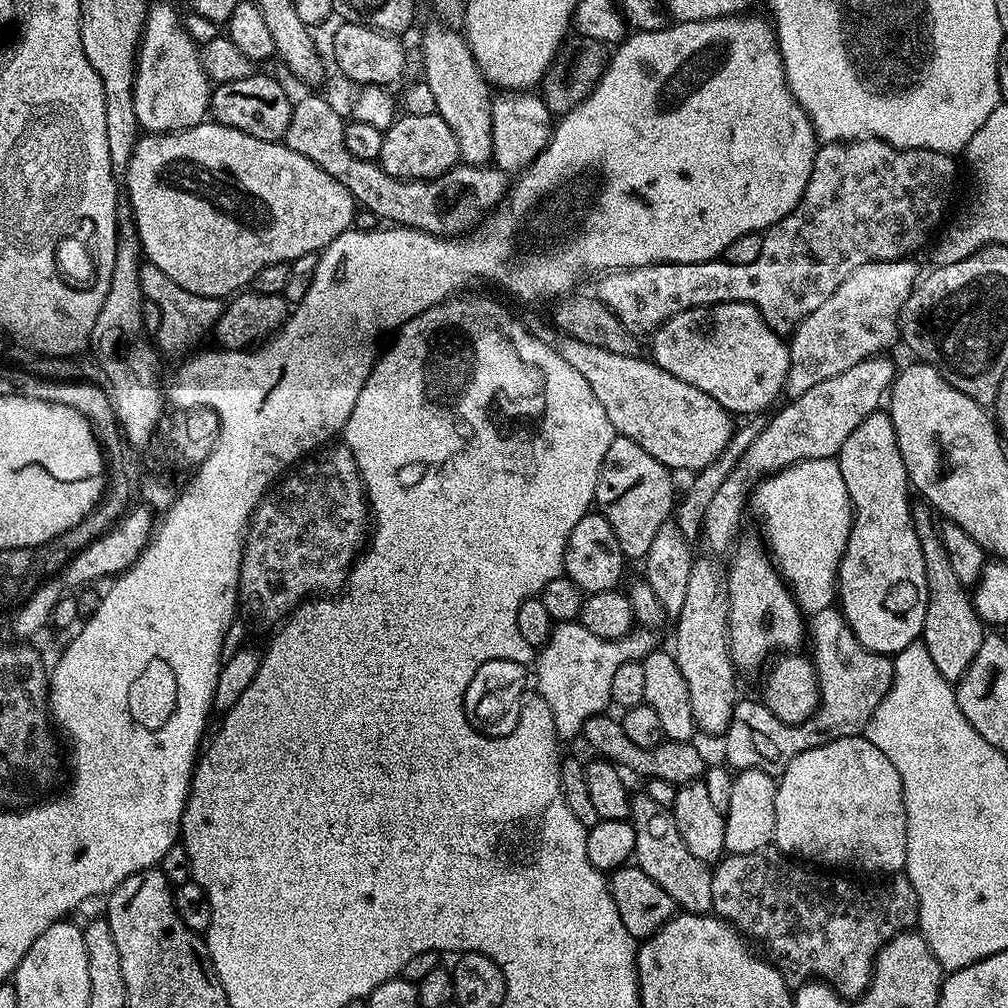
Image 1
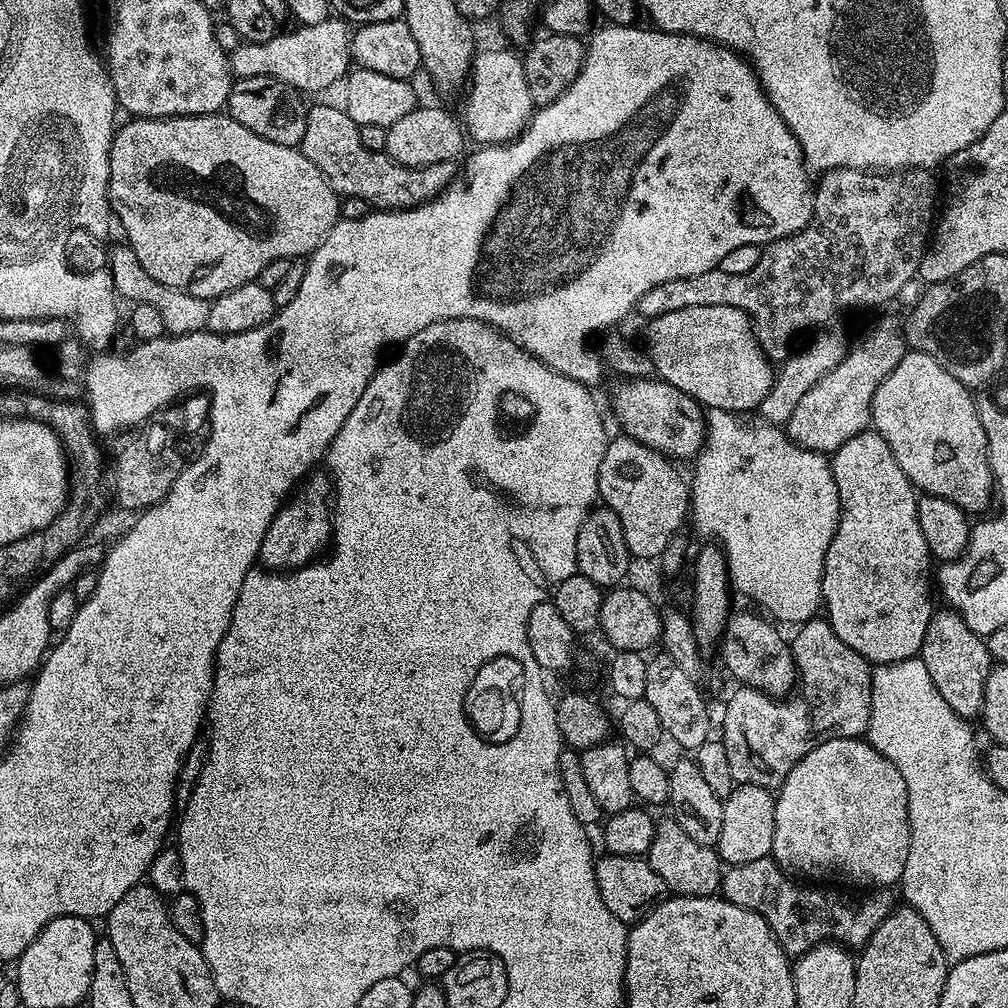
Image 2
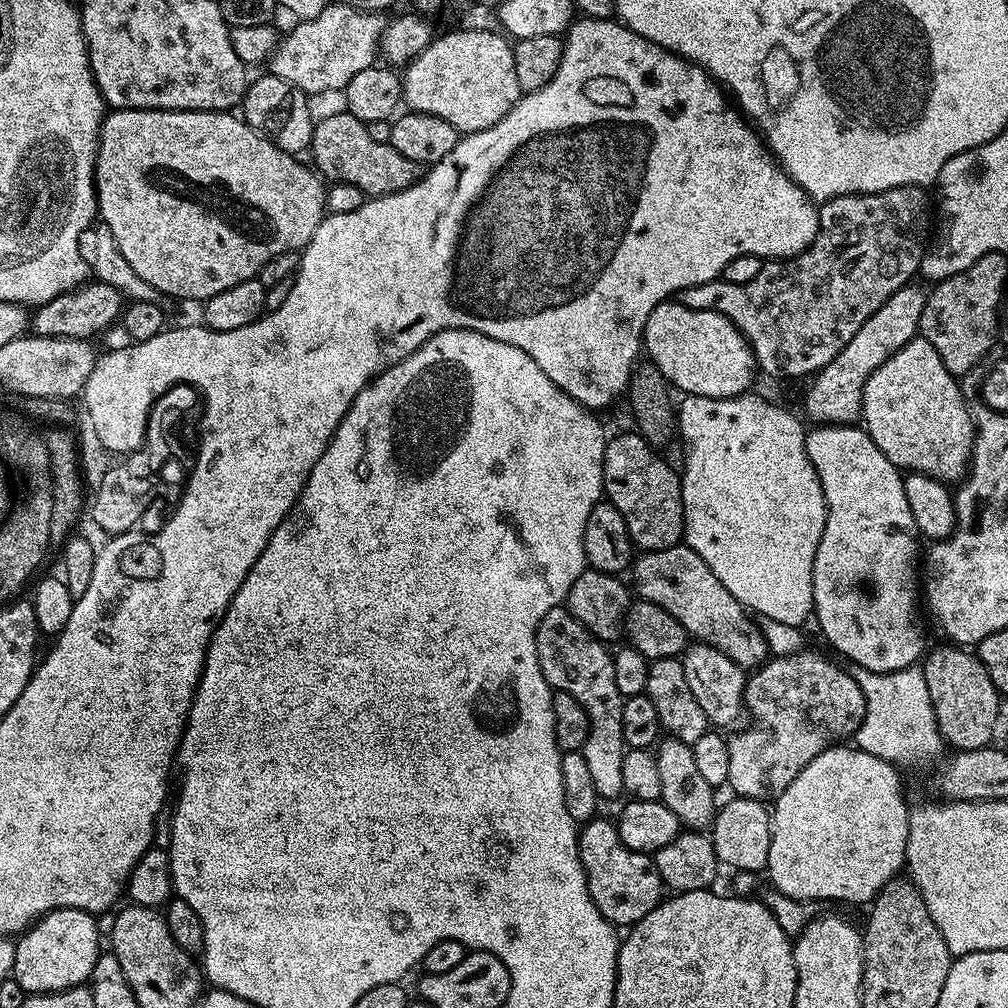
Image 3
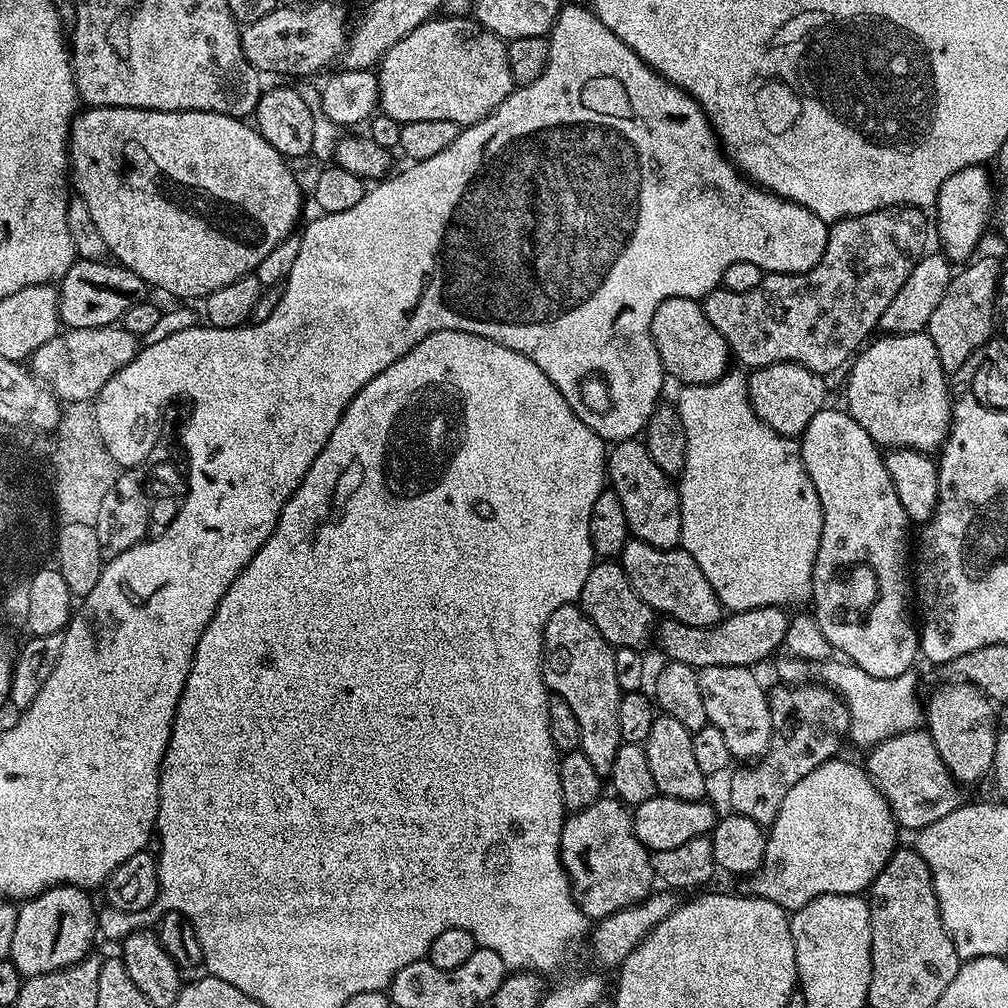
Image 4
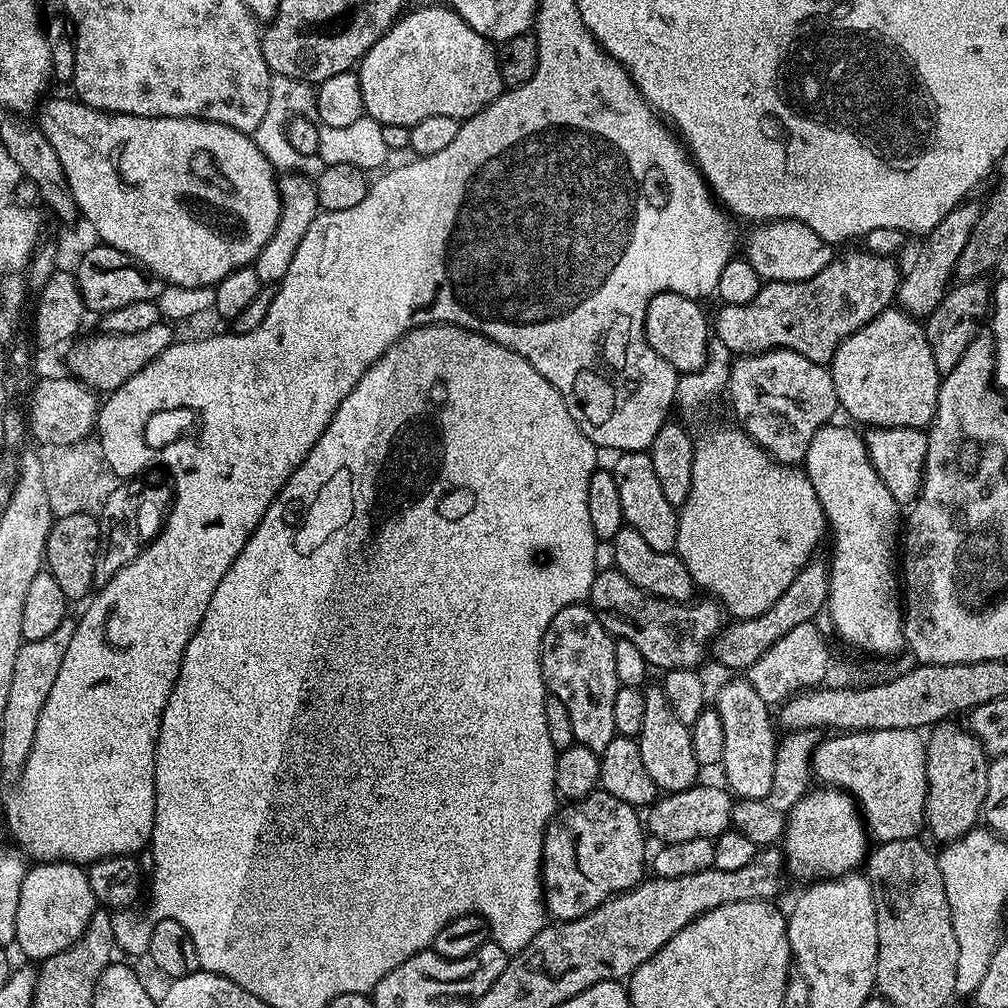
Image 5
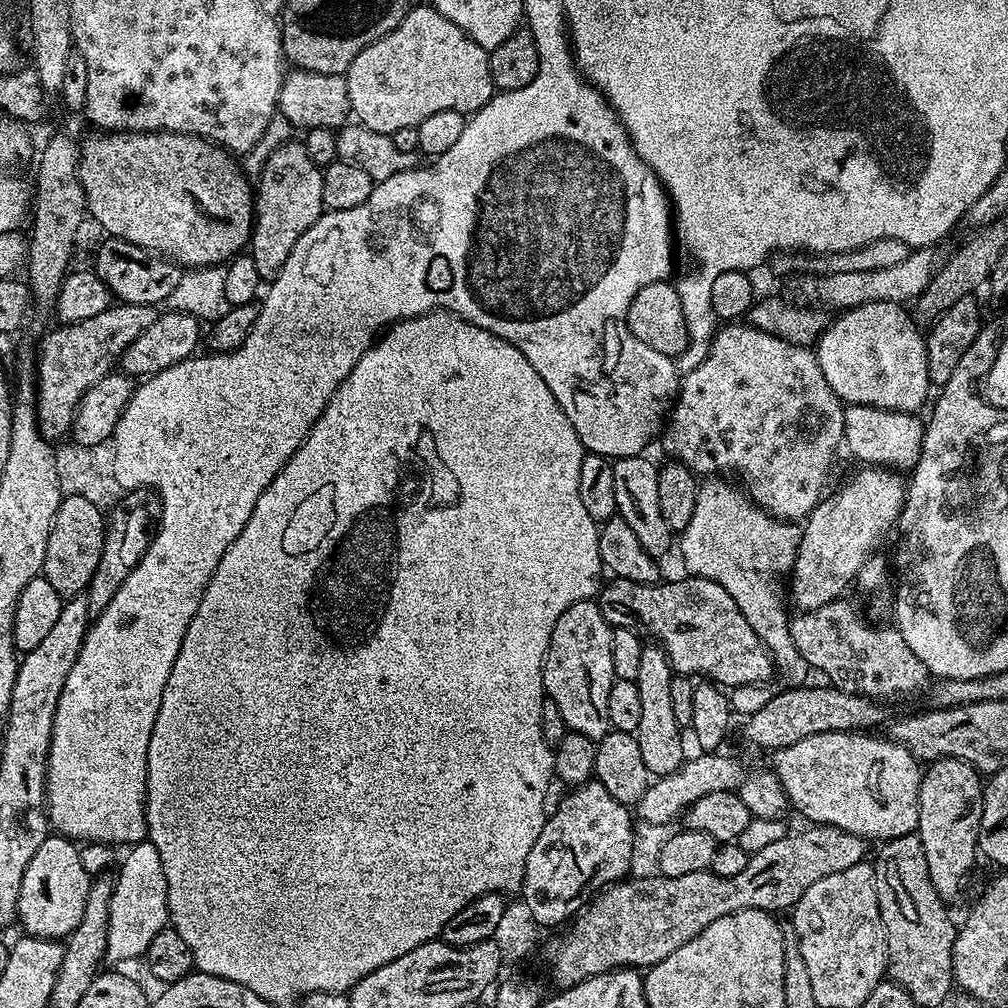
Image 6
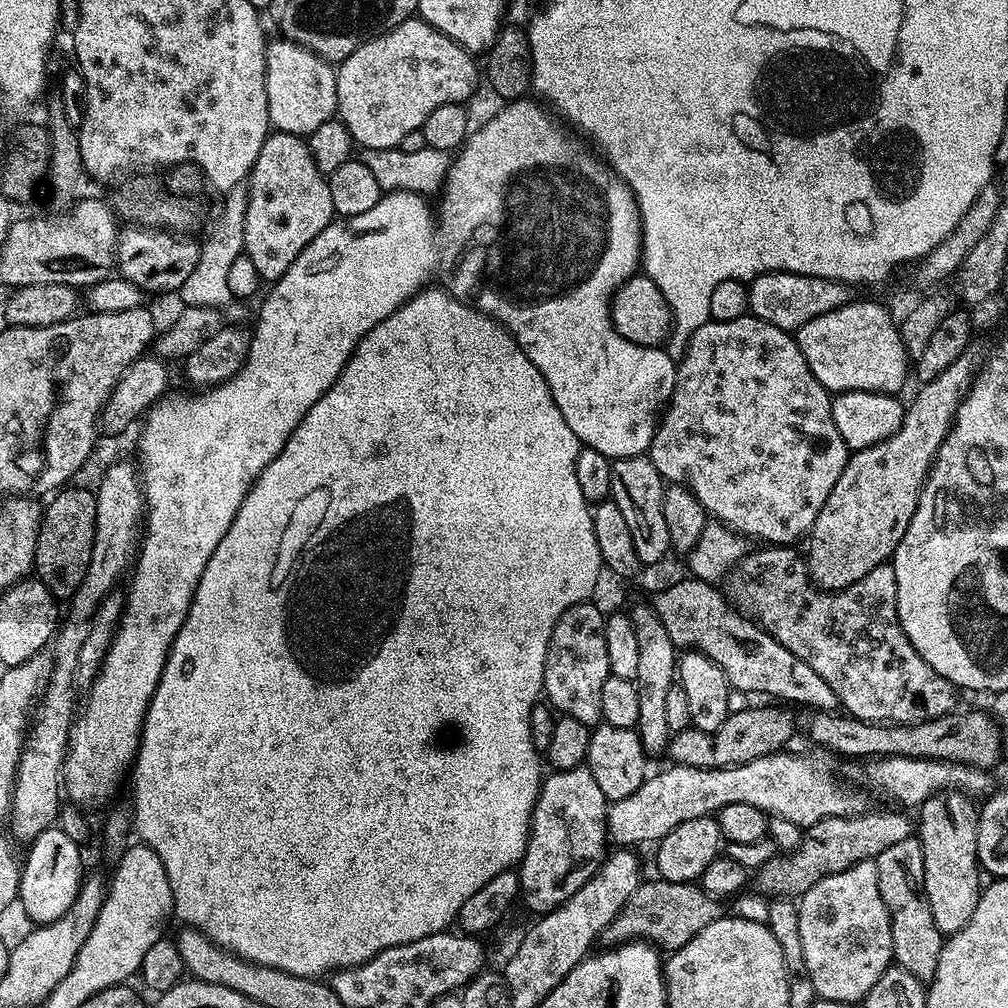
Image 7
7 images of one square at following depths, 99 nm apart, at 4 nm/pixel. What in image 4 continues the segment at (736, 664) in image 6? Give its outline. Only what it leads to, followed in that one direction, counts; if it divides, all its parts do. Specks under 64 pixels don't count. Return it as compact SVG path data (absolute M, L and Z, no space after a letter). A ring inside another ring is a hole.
M604 558L593 563L590 574L586 574L586 582L582 585L582 594L578 606L598 626L598 634L606 638L606 642L613 648L638 648L643 649L644 643L654 636L654 613L642 598L630 586L623 567L611 559Z

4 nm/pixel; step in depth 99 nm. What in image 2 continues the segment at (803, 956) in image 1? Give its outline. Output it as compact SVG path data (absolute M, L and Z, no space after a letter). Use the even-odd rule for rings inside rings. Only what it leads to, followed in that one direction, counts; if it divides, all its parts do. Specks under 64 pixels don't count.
M767 856L754 862L731 865L723 873L720 892L723 899L746 910L755 910L768 923L782 950L790 958L805 956L815 944L825 942L835 942L852 950L863 949L874 930L878 930L878 926L882 926L884 919L894 911L891 891L888 890L872 890L867 894L851 896L848 893L851 891L836 886L803 888L799 882L785 872L776 860Z

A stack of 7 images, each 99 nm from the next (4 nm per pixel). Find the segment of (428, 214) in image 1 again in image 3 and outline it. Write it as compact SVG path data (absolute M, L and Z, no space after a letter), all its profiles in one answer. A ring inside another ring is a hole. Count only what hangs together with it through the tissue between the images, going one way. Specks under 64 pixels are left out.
M347 110L332 112L315 121L310 155L315 171L325 181L358 186L358 190L362 190L368 198L389 196L398 190L406 190L422 175L422 165L406 158L406 154L398 154L392 144L374 142L366 130L365 121Z

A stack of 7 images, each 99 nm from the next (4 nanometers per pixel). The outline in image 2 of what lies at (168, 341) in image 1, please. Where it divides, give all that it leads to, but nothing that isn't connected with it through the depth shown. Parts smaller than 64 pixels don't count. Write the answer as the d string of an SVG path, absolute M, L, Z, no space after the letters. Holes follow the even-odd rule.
M120 242L117 248L115 245L107 257L117 297L124 299L125 296L128 302L138 304L147 302L149 306L154 306L162 313L165 333L181 336L199 332L207 325L209 301L166 286L158 278L150 278L150 274L146 274L146 270L142 267L142 262L138 262L138 254L134 254L134 250L128 247L127 243Z

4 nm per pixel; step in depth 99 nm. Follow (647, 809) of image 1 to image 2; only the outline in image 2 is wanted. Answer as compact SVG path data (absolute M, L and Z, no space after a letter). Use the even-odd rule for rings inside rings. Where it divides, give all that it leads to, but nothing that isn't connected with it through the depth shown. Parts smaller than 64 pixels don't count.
M662 818L656 820L654 842L650 842L650 850L646 857L648 864L666 882L669 893L678 896L714 896L720 892L722 879L722 861L715 847L702 842L694 842L686 830L676 820Z

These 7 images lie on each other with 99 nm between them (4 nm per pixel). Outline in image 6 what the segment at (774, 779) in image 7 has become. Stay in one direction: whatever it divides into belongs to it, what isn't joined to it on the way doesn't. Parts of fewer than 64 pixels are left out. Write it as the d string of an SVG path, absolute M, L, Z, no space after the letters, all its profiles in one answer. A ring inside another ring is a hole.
M823 732L810 734L810 738L802 738L802 742L794 742L794 746L775 749L772 760L774 775L784 788L789 805L797 808L813 825L829 824L835 828L846 830L850 834L860 836L865 842L883 842L911 836L918 826L918 794L922 764L913 758L910 750L906 750L898 742L889 740L880 734L858 732ZM696 754L696 757L685 759L678 770L653 779L648 785L646 794L642 794L634 812L648 824L668 824L671 820L679 821L688 807L706 794L719 792L736 792L746 779L746 771L736 760L721 754Z

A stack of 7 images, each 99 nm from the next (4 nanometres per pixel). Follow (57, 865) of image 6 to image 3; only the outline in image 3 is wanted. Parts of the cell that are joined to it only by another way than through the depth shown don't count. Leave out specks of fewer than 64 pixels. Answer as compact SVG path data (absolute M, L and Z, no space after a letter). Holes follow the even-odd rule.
M55 908L16 940L12 976L25 994L79 988L91 981L94 962L102 951L100 943L102 937L93 913L77 908Z

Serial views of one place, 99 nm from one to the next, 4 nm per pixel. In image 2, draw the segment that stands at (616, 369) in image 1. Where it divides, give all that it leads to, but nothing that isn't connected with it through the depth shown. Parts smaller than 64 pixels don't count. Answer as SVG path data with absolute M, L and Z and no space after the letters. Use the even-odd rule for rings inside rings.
M620 378L616 382L612 388L612 412L624 427L621 428L623 435L633 436L638 442L677 461L695 457L704 447L706 412L690 394L659 378Z

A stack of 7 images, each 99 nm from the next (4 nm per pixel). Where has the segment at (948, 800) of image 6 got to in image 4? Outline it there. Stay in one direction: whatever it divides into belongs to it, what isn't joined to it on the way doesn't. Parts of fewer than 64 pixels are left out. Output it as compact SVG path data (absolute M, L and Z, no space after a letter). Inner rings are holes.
M944 682L939 686L926 700L926 731L957 785L976 784L991 773L994 762L998 723L993 701L972 684Z

